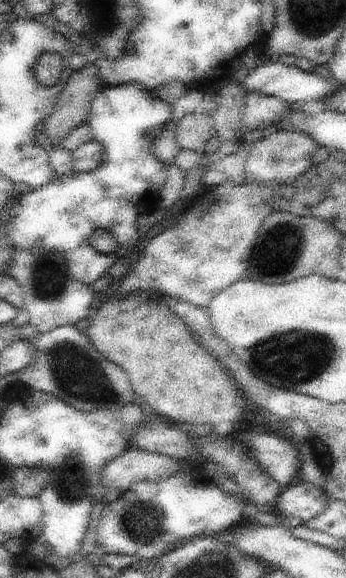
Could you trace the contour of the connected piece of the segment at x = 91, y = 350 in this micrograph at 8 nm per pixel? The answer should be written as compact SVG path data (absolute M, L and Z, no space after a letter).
M27 323L22 327L22 340L35 347L35 357L24 370L17 372L20 384L54 395L79 411L117 411L123 405L131 405L139 400L127 372L101 355L87 331L79 331L77 325L63 325L41 333Z

